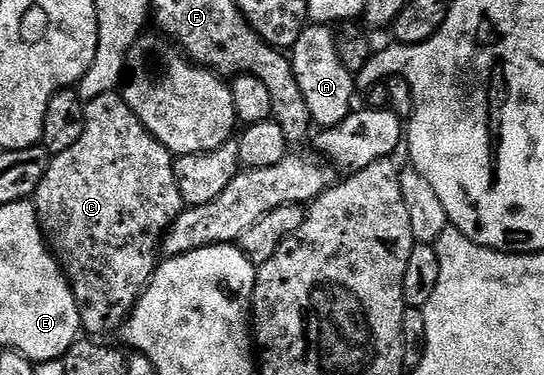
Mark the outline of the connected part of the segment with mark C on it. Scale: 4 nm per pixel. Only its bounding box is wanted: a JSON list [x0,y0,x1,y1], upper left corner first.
[32,91,183,338]

